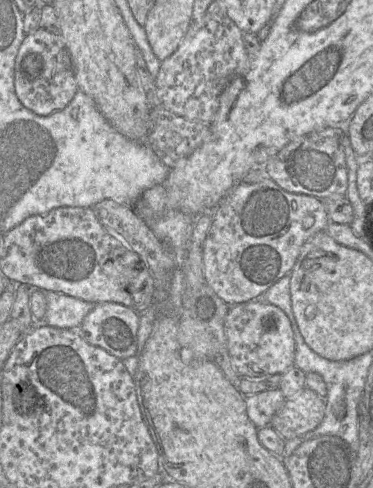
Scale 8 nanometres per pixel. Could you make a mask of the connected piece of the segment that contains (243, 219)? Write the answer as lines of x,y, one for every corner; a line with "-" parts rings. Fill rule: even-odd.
270,178
254,184
237,184
212,212
202,254
205,282
228,306
261,300
268,288
291,272
304,243
325,231
329,223
321,199
289,193

